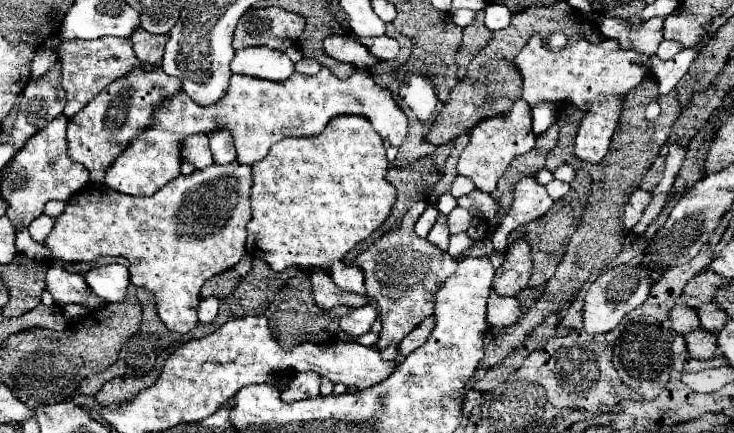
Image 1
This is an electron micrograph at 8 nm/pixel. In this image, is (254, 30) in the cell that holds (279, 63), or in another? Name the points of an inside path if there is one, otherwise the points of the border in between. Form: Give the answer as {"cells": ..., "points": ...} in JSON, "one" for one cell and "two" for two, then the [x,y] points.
{"cells":"two","points":[[236,50],[263,46],[269,47],[269,49],[285,52]]}

